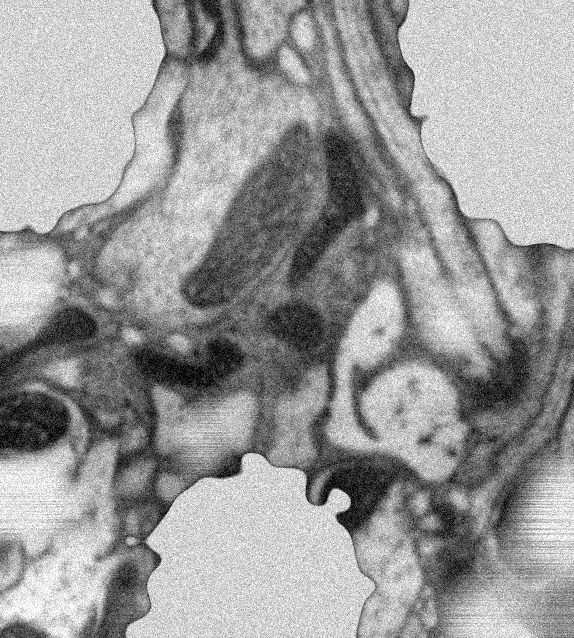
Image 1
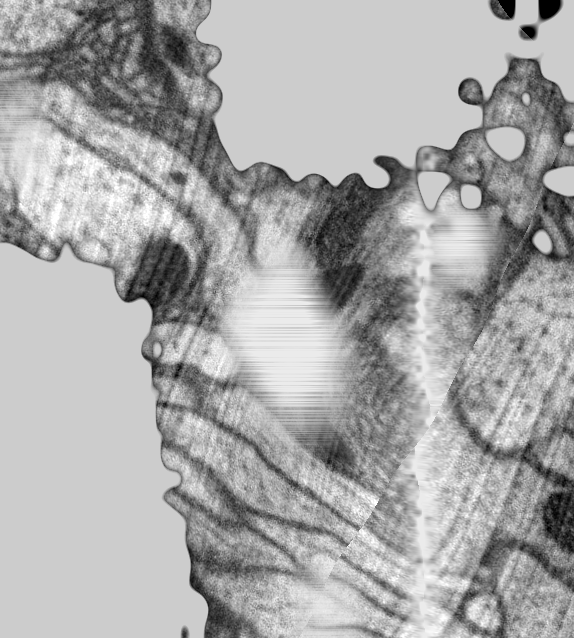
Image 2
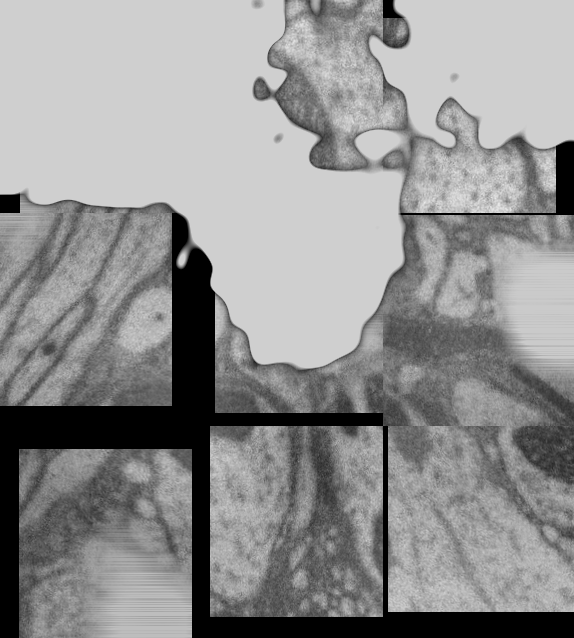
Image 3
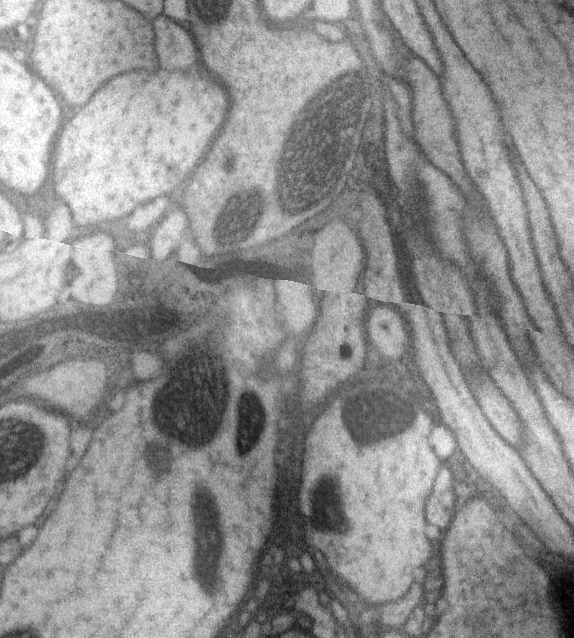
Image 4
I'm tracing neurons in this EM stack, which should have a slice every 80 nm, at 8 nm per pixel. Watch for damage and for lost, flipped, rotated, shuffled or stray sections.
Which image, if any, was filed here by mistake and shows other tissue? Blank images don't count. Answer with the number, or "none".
none

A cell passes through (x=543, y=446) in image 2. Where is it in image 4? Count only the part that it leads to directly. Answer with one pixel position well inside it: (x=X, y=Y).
(x=173, y=47)

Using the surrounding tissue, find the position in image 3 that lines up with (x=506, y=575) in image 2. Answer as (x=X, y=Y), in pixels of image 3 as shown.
(x=328, y=1)

